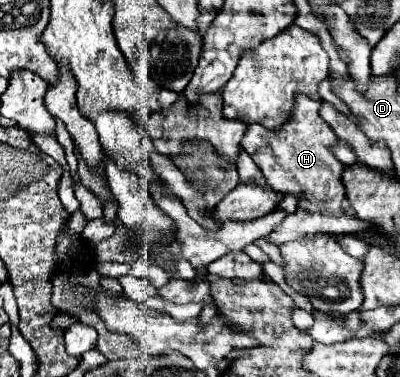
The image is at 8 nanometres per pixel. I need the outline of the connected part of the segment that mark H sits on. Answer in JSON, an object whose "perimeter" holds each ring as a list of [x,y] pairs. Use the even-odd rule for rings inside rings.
{"perimeter":[[[307,95],[295,97],[295,109],[291,117],[279,129],[267,129],[263,125],[249,125],[243,135],[241,147],[251,155],[257,167],[263,171],[267,183],[279,193],[291,193],[304,199],[304,208],[310,211],[330,212],[338,215],[342,212],[341,201],[335,195],[345,195],[341,173],[345,165],[333,157],[329,145],[337,143],[333,129],[319,117],[319,101],[313,101]],[[313,199],[313,200],[308,200]],[[327,199],[333,199],[329,202]]]}

